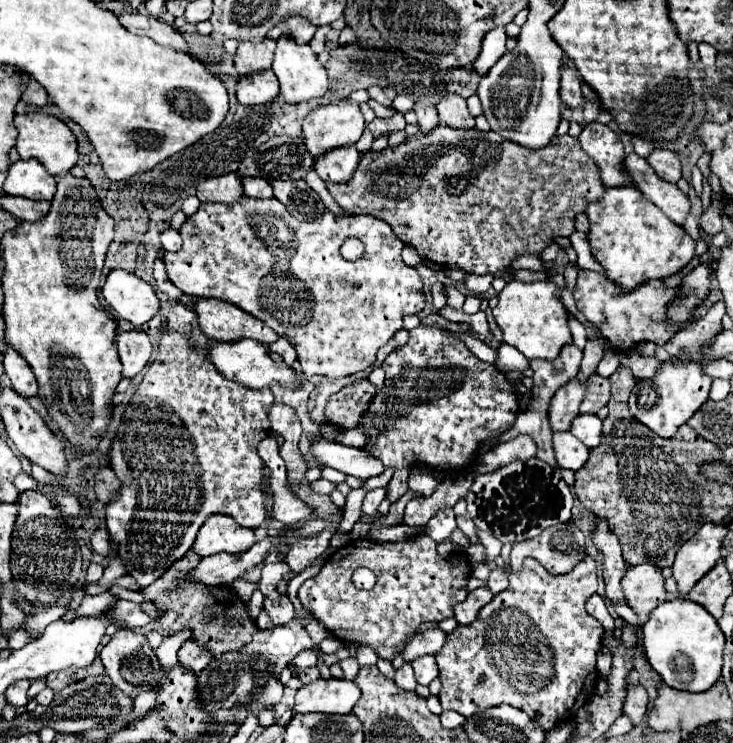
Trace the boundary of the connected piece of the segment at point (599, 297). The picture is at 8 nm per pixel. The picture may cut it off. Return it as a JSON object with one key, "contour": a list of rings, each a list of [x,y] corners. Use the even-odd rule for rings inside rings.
{"contour":[[[579,271],[575,301],[577,309],[587,317],[587,321],[595,323],[597,329],[607,337],[615,351],[627,351],[635,343],[653,341],[657,345],[665,345],[673,335],[665,329],[665,301],[677,293],[675,289],[667,289],[663,281],[647,281],[637,289],[625,291],[617,283],[605,279],[595,271]]]}

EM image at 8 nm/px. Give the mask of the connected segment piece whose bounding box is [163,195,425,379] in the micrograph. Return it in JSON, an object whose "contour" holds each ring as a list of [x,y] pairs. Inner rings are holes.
{"contour":[[[245,197],[237,203],[237,205],[217,205],[217,203],[203,203],[199,207],[197,213],[189,215],[185,219],[185,223],[181,225],[179,229],[181,237],[183,237],[183,247],[177,251],[177,253],[169,253],[165,251],[163,255],[163,263],[165,263],[165,269],[167,269],[167,275],[169,275],[169,281],[179,287],[183,293],[191,295],[191,297],[215,297],[215,299],[223,299],[223,301],[231,301],[235,303],[237,307],[241,307],[243,311],[251,313],[253,317],[261,319],[265,325],[269,325],[273,331],[277,331],[279,337],[285,337],[289,339],[289,343],[297,349],[297,355],[299,355],[299,363],[301,363],[301,371],[311,377],[311,375],[325,375],[325,377],[331,377],[331,379],[337,379],[337,377],[343,377],[343,375],[351,375],[351,373],[359,373],[363,371],[365,367],[369,367],[371,363],[375,363],[375,355],[377,351],[403,327],[403,315],[405,313],[419,313],[423,307],[425,307],[425,297],[421,293],[423,285],[421,285],[421,279],[415,271],[415,267],[409,267],[403,263],[401,259],[401,249],[403,249],[403,241],[399,237],[395,237],[393,229],[377,219],[377,217],[371,217],[371,215],[353,215],[353,217],[337,217],[329,211],[325,211],[321,215],[321,219],[315,219],[311,223],[303,223],[303,221],[297,221],[287,209],[285,205],[281,205],[281,201],[277,199],[253,199],[253,197]],[[349,237],[355,237],[359,239],[363,245],[365,245],[365,253],[361,259],[357,259],[355,263],[351,261],[345,261],[339,253],[339,247],[345,239]]]}

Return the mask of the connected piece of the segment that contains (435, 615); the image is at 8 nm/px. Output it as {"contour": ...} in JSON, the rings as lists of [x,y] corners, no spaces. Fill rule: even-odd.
{"contour":[[[425,533],[401,543],[379,543],[371,539],[349,541],[329,557],[315,577],[301,585],[301,603],[341,641],[371,645],[379,657],[393,659],[397,647],[403,645],[423,621],[453,617],[455,605],[467,599],[465,585],[471,567],[463,551],[455,551],[453,555],[463,555],[463,565],[439,557],[437,543]],[[359,567],[375,573],[377,583],[371,591],[353,585],[351,575]]]}

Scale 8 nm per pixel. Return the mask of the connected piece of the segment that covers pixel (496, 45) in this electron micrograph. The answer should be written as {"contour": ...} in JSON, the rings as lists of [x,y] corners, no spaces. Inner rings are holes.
{"contour":[[[503,27],[489,31],[483,39],[483,47],[481,47],[479,57],[473,63],[473,71],[477,71],[479,75],[485,75],[497,63],[497,59],[501,55],[505,55],[505,51],[507,51],[505,41],[507,41],[507,33]]]}

